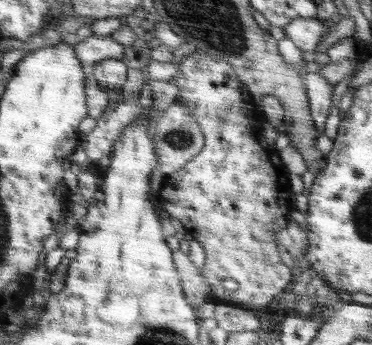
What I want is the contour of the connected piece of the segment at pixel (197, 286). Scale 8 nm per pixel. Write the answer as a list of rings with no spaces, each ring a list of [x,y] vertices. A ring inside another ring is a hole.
[[[175,251],[172,259],[180,276],[185,298],[188,302],[191,301],[190,305],[195,310],[199,310],[203,301],[212,299],[212,296],[205,299],[205,295],[211,295],[211,287],[204,280],[204,276],[199,273],[199,269],[195,267],[193,261],[183,251]]]

